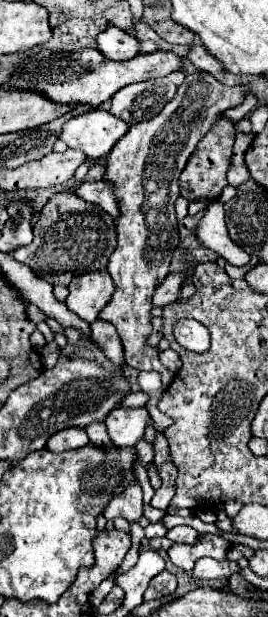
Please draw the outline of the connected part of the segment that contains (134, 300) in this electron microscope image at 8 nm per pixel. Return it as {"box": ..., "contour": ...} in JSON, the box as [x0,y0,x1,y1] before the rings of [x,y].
{"box":[100,71,246,383],"contour":[[[194,71],[186,75],[174,99],[168,101],[158,115],[130,125],[128,133],[112,147],[112,153],[108,155],[106,177],[116,185],[120,217],[116,221],[118,247],[108,263],[108,273],[114,279],[116,291],[108,305],[100,311],[100,319],[110,321],[118,329],[124,345],[126,365],[132,365],[138,371],[160,371],[164,383],[170,383],[174,373],[164,369],[158,359],[158,351],[146,345],[146,337],[152,331],[152,293],[168,275],[170,257],[180,243],[178,221],[174,213],[174,201],[180,197],[178,177],[196,151],[200,139],[208,133],[210,125],[216,123],[226,109],[242,103],[246,93],[246,85],[226,87],[210,73]]]}

